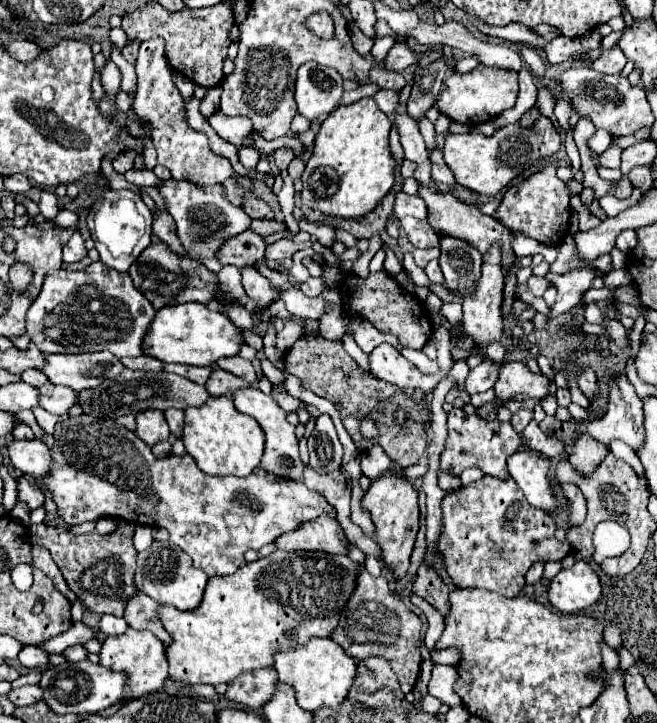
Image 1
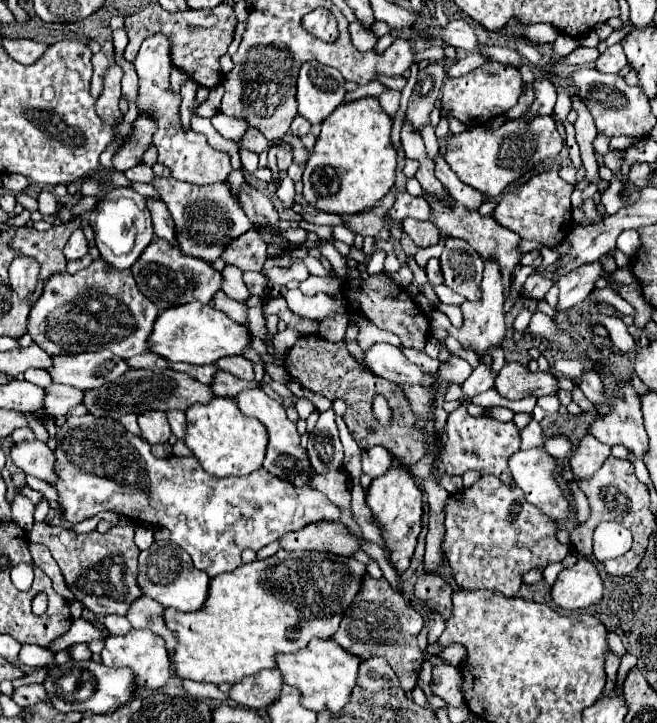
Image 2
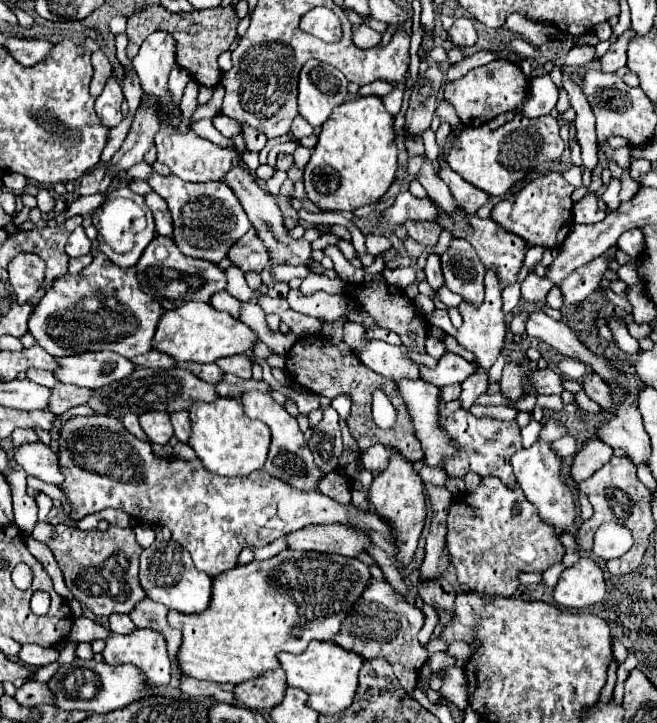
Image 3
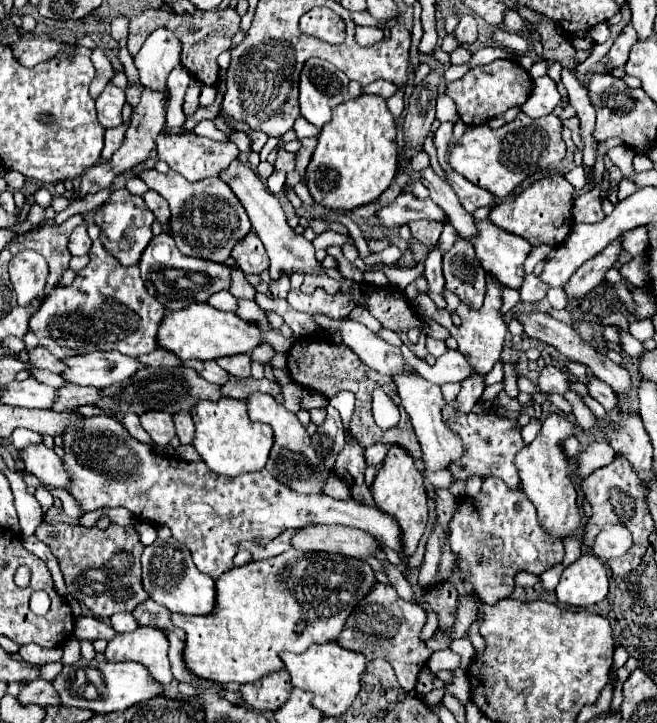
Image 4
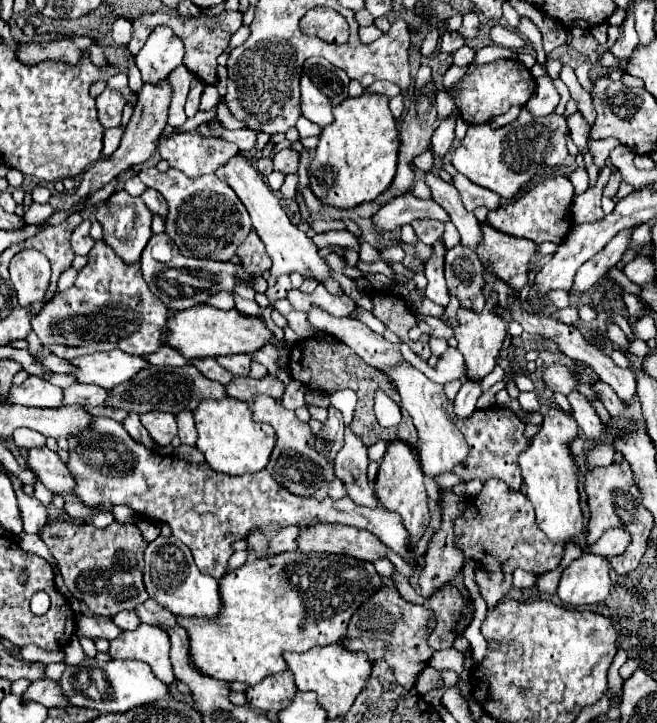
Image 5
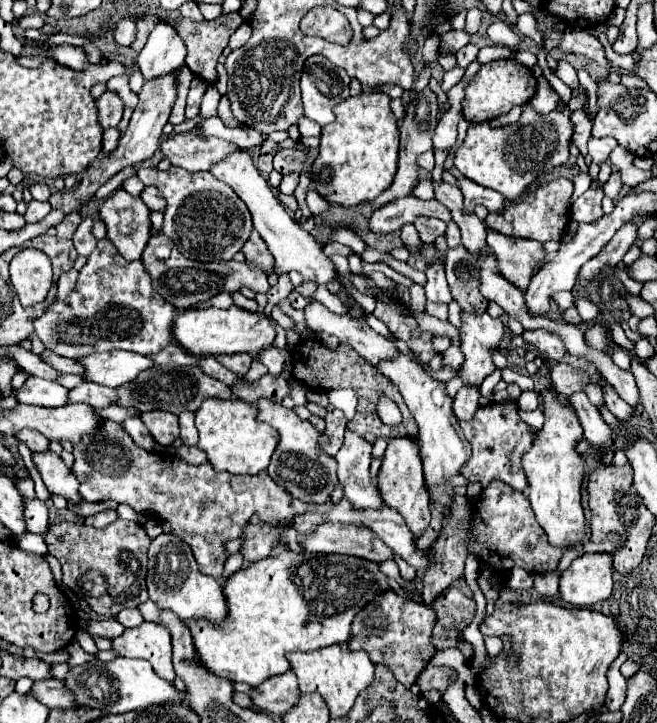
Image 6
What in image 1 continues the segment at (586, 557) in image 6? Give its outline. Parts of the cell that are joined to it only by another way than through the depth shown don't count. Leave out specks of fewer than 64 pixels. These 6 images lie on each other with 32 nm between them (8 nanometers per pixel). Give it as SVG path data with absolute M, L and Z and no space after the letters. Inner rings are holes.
M576 560L576 564L568 570L560 570L556 578L548 584L548 600L562 614L574 614L598 602L602 594L602 586L594 568Z

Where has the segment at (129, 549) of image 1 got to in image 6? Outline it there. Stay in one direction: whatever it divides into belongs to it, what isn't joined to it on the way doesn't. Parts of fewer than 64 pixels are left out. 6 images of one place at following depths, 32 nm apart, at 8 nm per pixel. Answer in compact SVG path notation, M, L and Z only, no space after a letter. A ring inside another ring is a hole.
M116 520L106 528L60 522L50 524L44 540L48 550L62 564L64 586L104 618L114 618L124 608L136 608L148 600L146 592L146 550L150 538L138 522Z

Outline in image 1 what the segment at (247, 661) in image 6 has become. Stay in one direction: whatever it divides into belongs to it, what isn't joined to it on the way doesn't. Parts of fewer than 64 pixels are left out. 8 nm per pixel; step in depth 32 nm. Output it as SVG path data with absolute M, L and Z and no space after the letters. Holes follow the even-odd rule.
M276 550L266 558L244 564L236 574L212 576L206 584L206 594L194 610L176 610L174 606L158 606L158 618L172 636L172 644L166 646L168 676L176 684L222 684L234 680L238 674L256 668L272 666L274 652L284 652L296 644L306 642L312 636L326 638L338 626L342 608L354 592L358 562L348 556L336 556L326 552L282 552Z

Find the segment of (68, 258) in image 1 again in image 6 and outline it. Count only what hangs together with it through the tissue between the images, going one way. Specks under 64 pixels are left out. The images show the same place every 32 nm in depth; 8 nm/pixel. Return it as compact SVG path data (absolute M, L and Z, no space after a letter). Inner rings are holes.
M84 218L82 224L78 226L78 230L74 232L72 242L74 242L74 248L80 256L88 256L96 246L96 238L92 236L92 224L94 222L90 218Z

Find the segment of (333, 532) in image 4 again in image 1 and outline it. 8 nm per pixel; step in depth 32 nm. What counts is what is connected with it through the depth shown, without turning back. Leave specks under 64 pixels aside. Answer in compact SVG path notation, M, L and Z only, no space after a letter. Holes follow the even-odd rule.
M326 514L306 526L298 526L290 534L276 538L276 548L280 550L322 550L328 554L346 554L346 546L338 538L338 522Z

